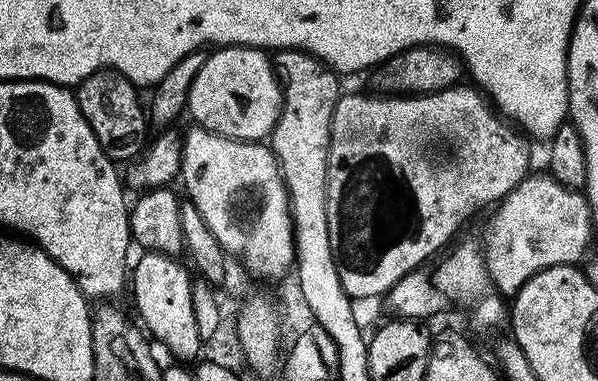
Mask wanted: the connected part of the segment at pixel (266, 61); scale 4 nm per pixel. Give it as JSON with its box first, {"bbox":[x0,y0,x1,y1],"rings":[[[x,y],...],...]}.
{"bbox":[187,46,282,142],"rings":[[[221,46],[213,50],[206,58],[204,65],[197,72],[196,79],[193,80],[189,87],[189,95],[187,97],[187,112],[189,116],[193,116],[193,121],[197,126],[207,129],[212,133],[220,134],[222,137],[236,138],[238,141],[257,141],[261,142],[272,134],[275,123],[279,119],[280,111],[282,110],[282,88],[281,82],[278,80],[277,72],[273,66],[271,58],[260,49],[253,46]]]}

